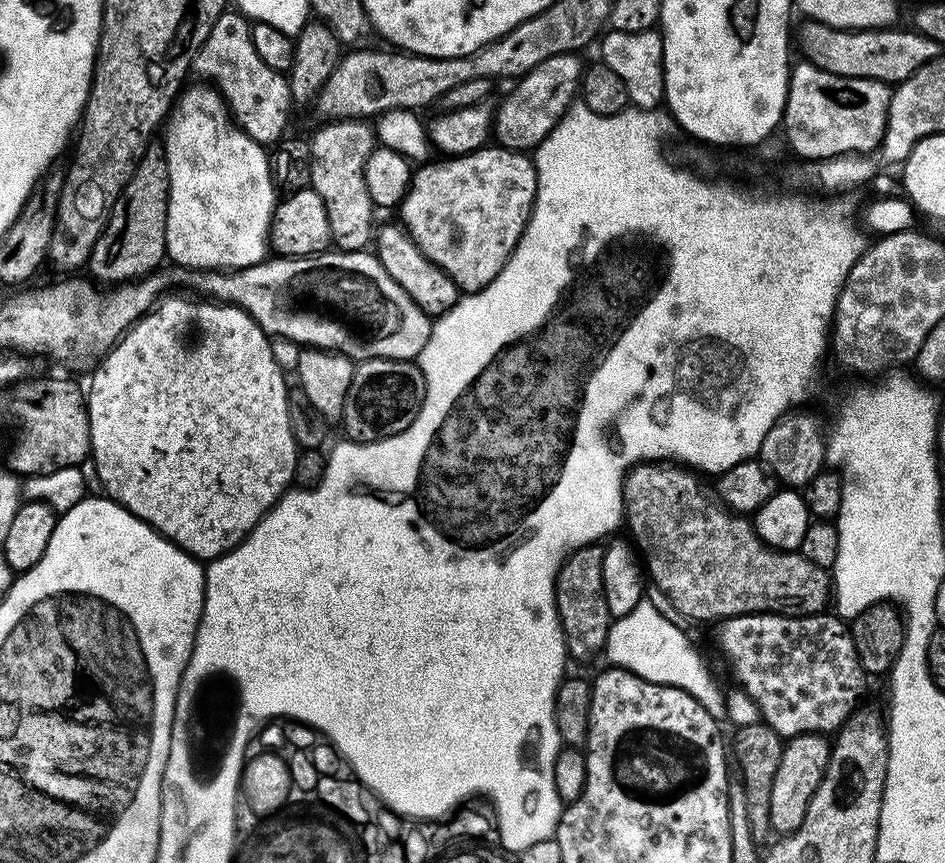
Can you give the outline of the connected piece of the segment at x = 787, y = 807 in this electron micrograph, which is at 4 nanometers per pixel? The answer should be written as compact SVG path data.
M819 732L794 736L785 743L770 791L769 822L773 833L787 834L802 826L802 818L806 818L806 806L810 806L810 798L814 798L814 790L818 790L826 774L831 753L832 744L829 737Z

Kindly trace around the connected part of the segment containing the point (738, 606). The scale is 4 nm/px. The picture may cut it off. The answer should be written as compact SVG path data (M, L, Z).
M641 462L629 468L624 477L626 528L632 531L635 547L642 550L651 583L653 580L657 590L672 603L675 615L688 620L719 622L729 616L754 612L814 616L825 611L830 604L829 573L807 560L799 550L780 552L762 542L753 521L747 515L728 511L715 499L708 500L708 492L699 479L703 480L693 469L676 462Z

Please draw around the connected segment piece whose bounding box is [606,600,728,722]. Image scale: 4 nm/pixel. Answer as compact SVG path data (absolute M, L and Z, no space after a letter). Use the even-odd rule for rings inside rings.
M649 600L639 602L625 617L613 619L606 656L612 659L609 661L615 667L625 668L644 680L686 690L686 694L694 697L717 722L724 722L728 708L719 686L704 665L703 658L696 653L695 646L688 641L687 634L675 624L675 619L672 620L667 620Z

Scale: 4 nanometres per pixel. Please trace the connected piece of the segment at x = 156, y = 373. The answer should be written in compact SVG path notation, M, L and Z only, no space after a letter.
M168 294L163 297L141 320L133 324L123 338L95 365L92 385L86 388L86 403L90 418L91 463L96 463L96 476L105 488L107 499L115 500L130 514L149 524L153 530L176 544L183 552L189 552L195 560L211 562L225 556L232 548L247 538L254 526L272 509L280 497L293 487L292 475L296 472L298 445L290 430L286 373L274 362L272 340L254 322L246 310L233 304L209 302L188 294Z

